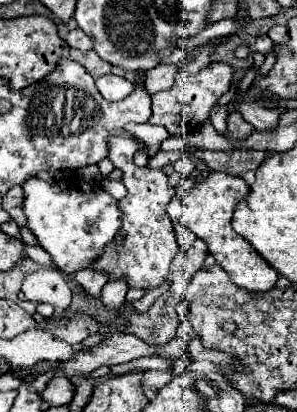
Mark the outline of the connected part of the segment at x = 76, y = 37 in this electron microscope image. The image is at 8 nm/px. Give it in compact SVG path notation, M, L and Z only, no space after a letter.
M75 28L75 30L67 32L65 40L69 42L69 46L71 46L71 48L83 50L83 52L85 52L85 50L91 50L91 48L93 48L93 42L91 42L91 38L89 38L87 34L83 34L83 30L79 30L79 28Z

